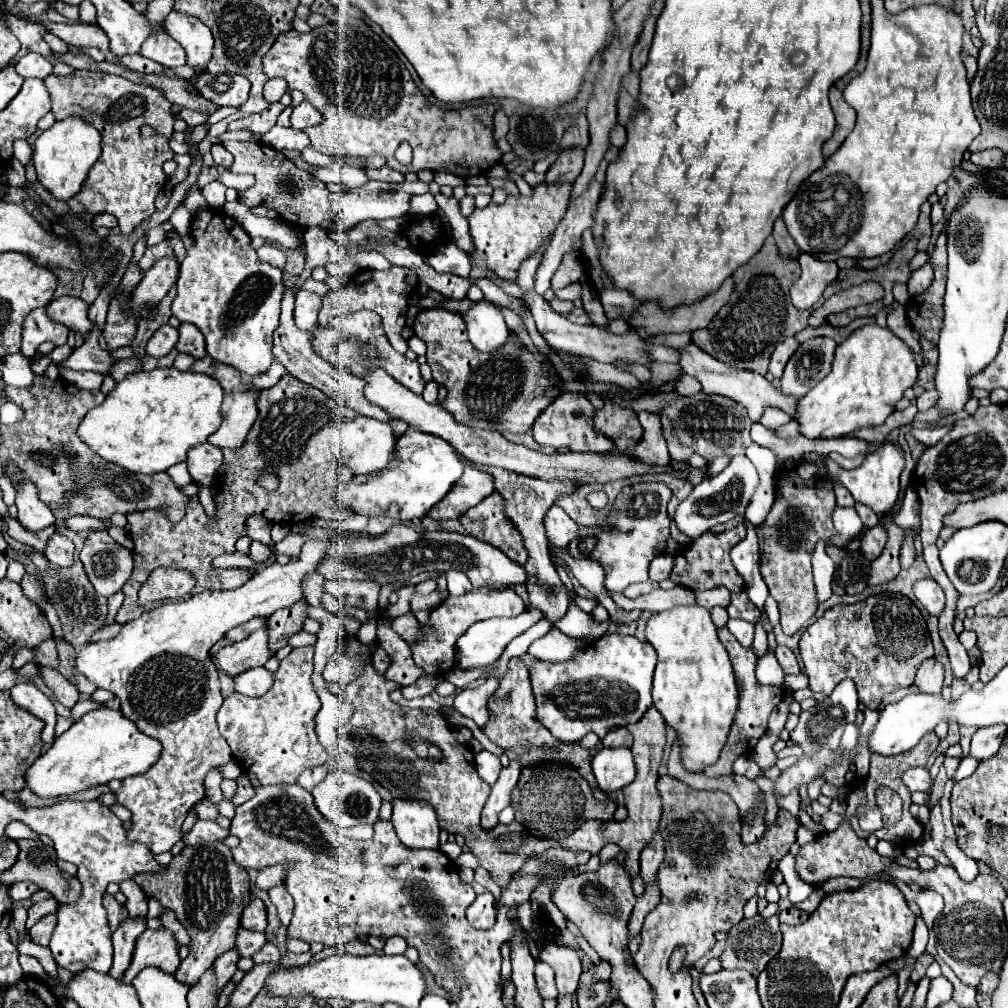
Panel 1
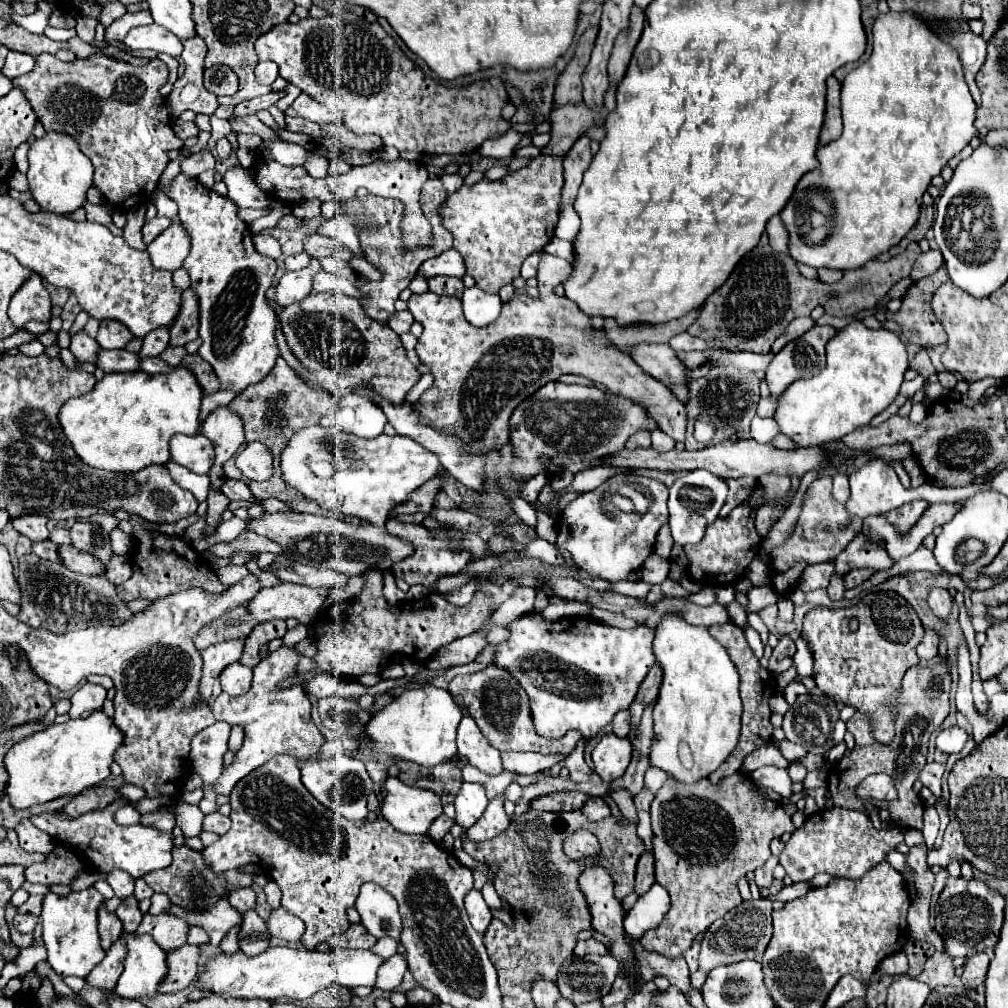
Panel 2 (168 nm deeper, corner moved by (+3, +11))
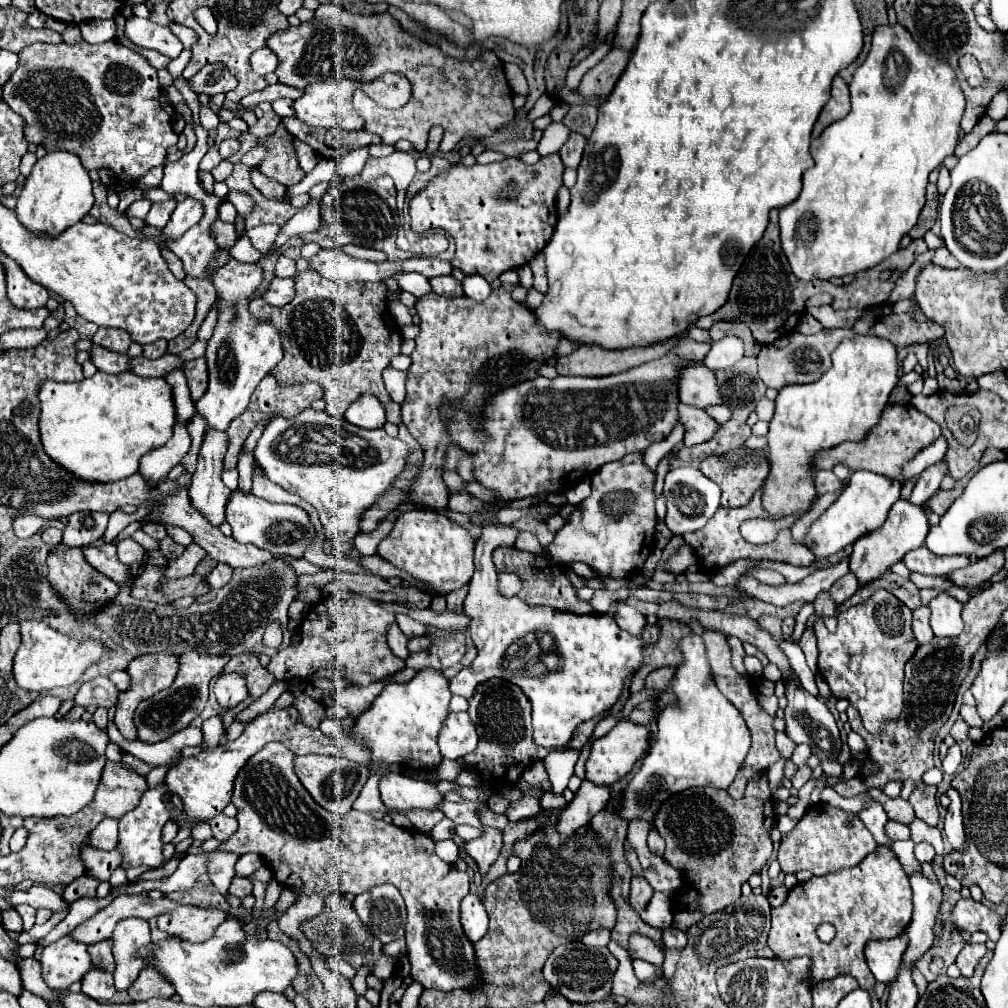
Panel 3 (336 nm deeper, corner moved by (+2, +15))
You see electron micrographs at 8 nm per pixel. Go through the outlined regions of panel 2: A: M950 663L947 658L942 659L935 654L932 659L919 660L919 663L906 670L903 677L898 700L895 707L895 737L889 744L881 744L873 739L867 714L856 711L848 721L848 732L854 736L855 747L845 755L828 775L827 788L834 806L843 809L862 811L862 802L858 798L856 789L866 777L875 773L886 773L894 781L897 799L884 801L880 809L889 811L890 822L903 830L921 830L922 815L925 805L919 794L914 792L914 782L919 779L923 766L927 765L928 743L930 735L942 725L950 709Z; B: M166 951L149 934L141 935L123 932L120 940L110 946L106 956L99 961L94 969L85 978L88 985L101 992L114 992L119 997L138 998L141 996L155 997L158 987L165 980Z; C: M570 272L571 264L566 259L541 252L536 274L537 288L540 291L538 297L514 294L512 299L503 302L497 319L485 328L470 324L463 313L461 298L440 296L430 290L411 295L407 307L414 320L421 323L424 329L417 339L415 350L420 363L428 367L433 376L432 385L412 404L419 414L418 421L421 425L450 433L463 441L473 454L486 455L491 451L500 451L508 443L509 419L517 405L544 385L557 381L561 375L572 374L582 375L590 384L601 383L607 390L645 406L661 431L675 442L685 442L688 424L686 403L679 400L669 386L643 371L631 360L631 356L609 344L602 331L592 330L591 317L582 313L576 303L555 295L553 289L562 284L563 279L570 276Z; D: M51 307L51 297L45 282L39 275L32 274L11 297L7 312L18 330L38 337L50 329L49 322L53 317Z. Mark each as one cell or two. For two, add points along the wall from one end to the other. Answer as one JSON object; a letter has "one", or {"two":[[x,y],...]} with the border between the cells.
{"A":"one","B":{"two":[[127,933],[124,936],[125,955],[122,961],[122,971],[115,982],[113,991]]},"C":"one","D":{"two":[[48,322],[34,318],[28,321],[23,326],[23,329]]}}

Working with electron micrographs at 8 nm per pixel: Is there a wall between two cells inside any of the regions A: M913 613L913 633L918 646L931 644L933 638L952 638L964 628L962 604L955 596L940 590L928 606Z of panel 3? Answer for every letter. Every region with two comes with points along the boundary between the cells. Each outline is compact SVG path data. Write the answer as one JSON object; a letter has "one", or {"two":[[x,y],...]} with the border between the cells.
{"A":{"two":[[928,606],[929,624],[934,637]]}}

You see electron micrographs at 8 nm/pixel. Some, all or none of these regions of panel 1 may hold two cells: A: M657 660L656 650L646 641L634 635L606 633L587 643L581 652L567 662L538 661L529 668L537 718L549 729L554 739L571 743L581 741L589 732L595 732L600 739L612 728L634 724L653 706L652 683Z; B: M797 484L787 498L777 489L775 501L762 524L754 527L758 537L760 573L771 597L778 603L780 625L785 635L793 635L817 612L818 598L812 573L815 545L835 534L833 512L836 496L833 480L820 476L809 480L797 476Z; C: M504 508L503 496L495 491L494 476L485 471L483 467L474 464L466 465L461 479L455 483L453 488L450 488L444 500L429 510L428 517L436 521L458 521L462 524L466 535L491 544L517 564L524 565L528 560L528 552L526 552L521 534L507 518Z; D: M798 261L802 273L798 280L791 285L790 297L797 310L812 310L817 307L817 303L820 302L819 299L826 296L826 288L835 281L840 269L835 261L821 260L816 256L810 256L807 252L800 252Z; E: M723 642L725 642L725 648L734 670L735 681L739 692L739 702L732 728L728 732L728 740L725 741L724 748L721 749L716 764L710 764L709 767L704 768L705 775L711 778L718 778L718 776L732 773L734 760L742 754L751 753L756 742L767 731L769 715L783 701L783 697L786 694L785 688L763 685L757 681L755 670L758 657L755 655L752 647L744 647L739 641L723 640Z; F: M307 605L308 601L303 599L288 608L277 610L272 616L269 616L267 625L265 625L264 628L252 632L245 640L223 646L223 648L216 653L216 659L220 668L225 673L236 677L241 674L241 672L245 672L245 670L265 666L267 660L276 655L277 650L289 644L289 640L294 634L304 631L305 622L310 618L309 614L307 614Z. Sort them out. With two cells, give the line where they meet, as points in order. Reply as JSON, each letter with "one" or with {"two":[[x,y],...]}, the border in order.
{"A":"one","B":"one","C":{"two":[[495,492],[492,491],[473,505],[458,521]]},"D":"one","E":"one","F":{"two":[[268,624],[268,645],[275,651]]}}

